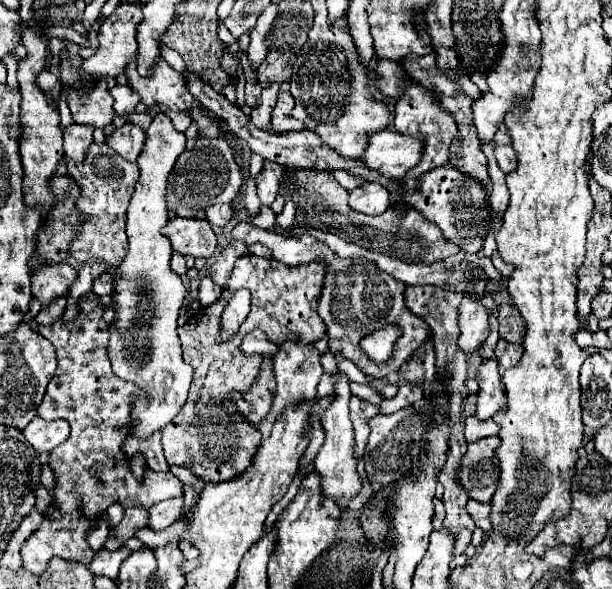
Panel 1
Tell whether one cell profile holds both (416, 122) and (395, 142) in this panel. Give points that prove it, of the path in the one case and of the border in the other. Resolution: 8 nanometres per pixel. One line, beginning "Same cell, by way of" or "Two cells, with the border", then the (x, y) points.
Two cells, with the border (395, 131), (403, 135), (416, 137), (424, 143), (421, 161), (402, 180)

